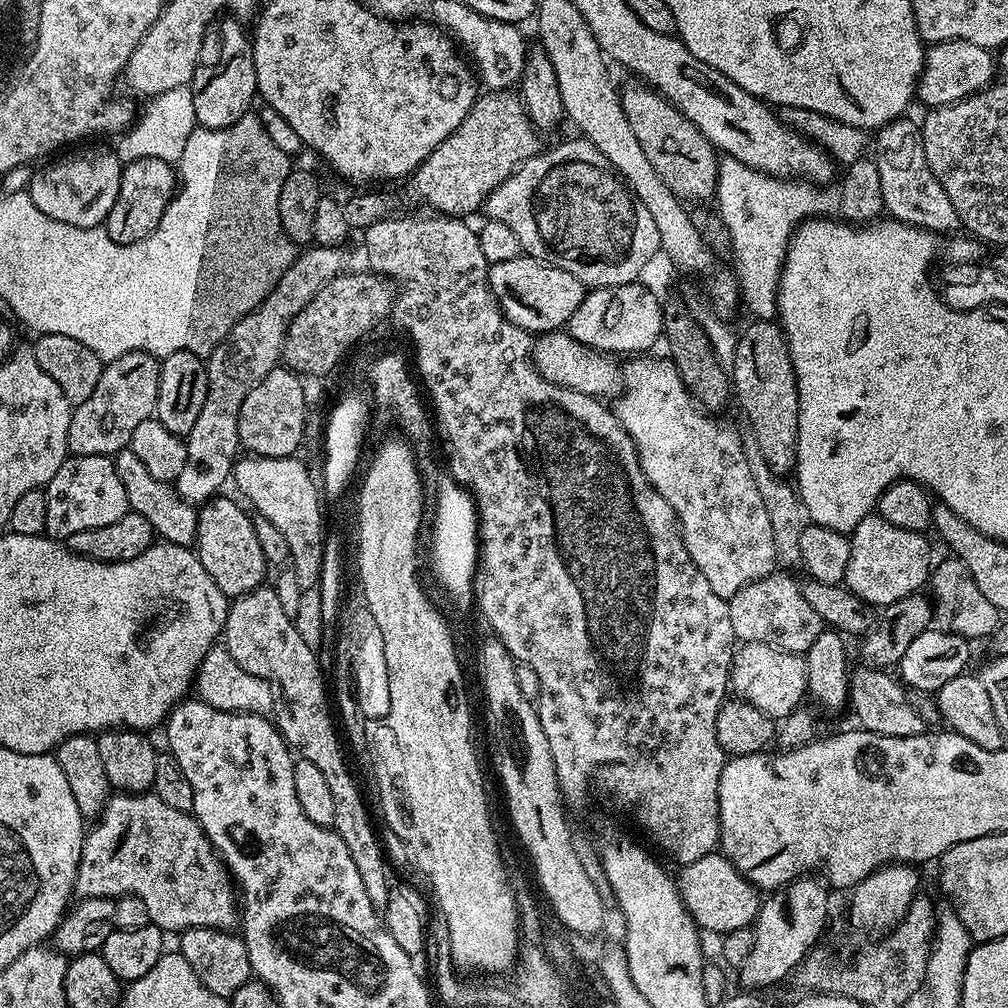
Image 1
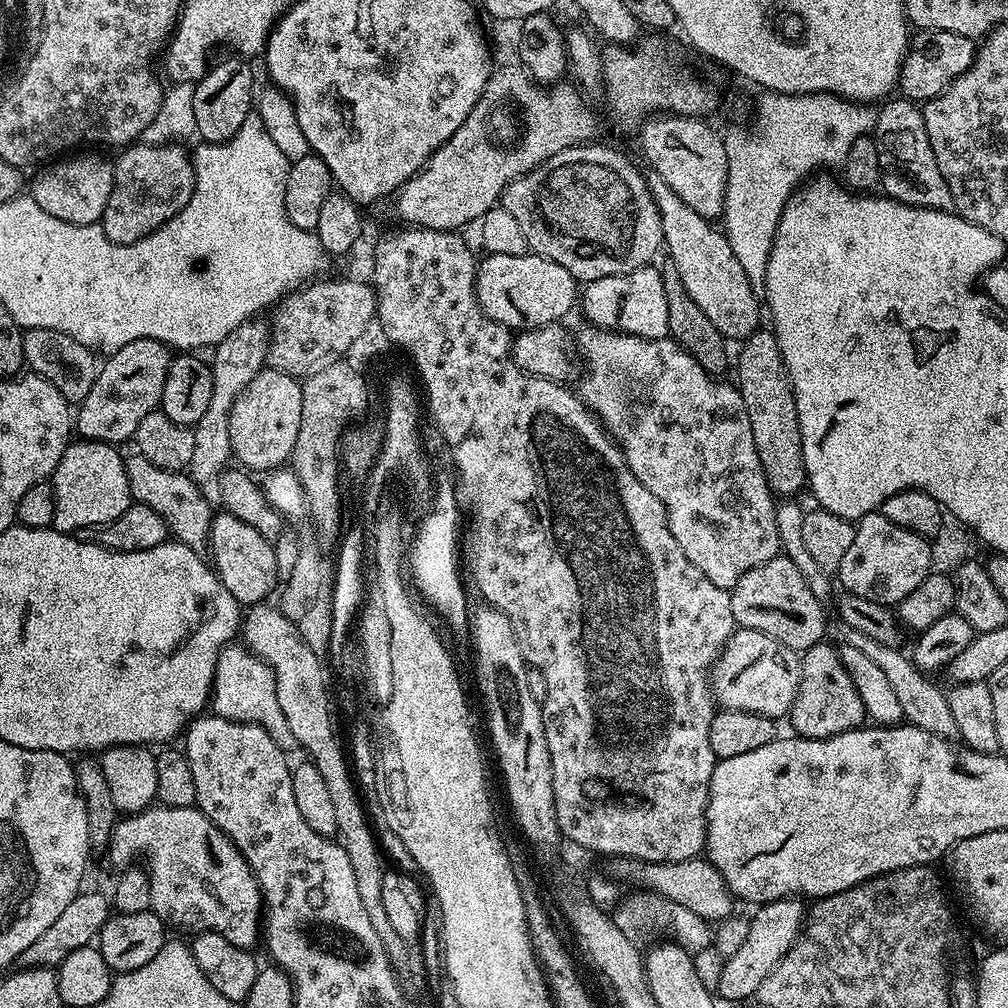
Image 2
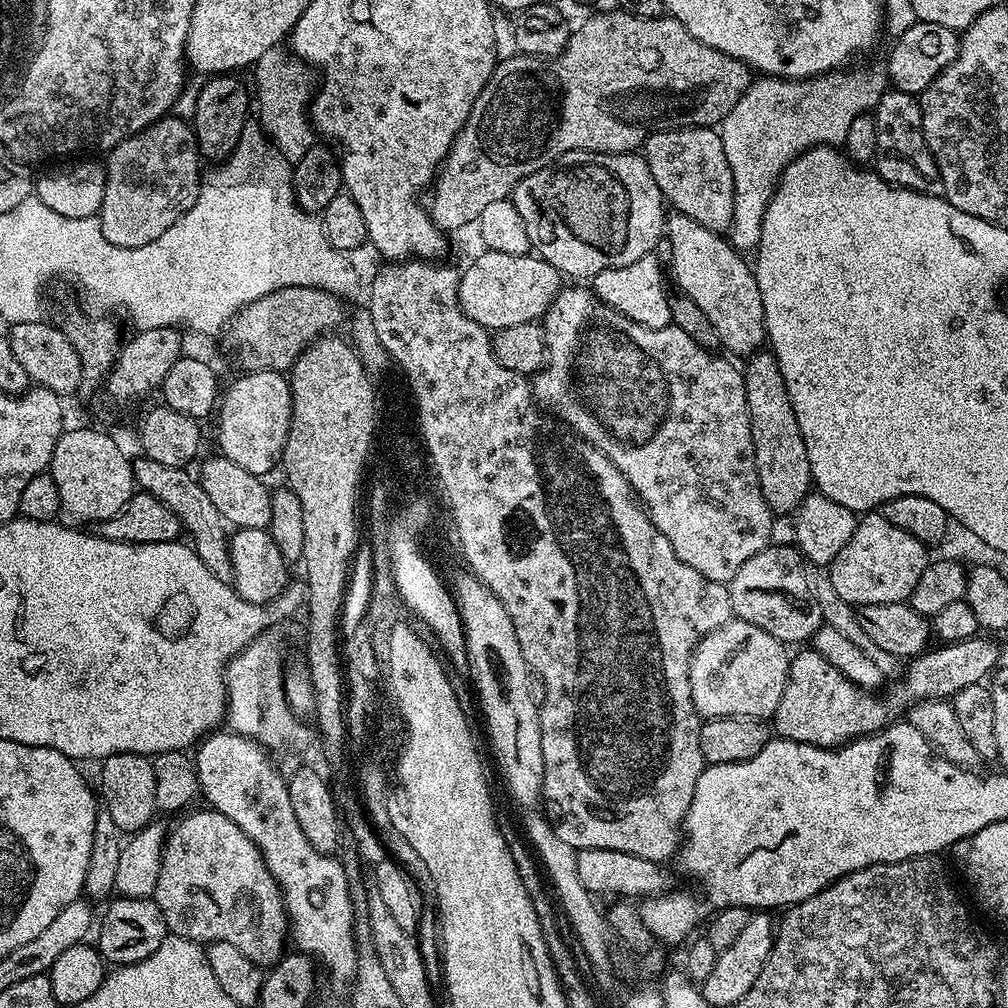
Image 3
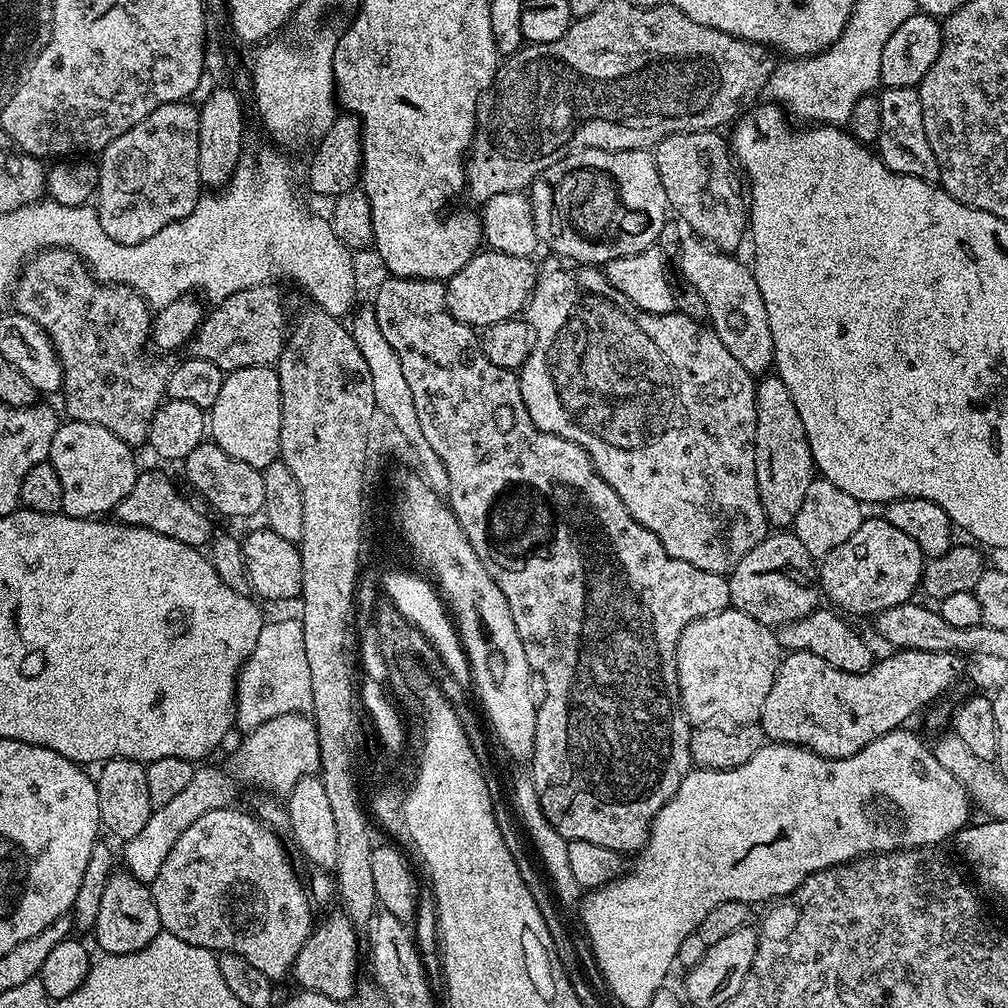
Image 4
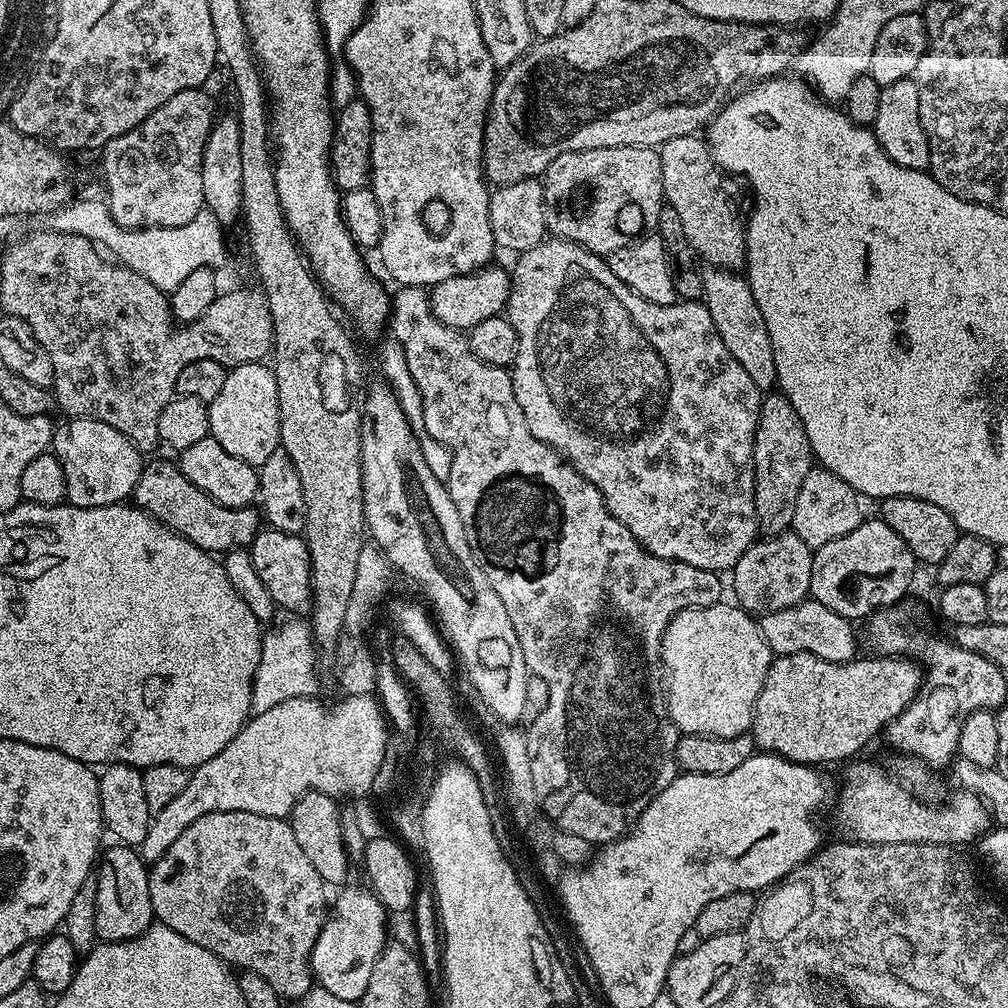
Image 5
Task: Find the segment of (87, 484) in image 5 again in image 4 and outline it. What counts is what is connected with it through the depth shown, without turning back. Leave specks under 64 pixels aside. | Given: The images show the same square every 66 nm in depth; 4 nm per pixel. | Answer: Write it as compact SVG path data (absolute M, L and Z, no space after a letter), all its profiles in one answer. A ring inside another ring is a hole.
M71 418L65 419L65 421L65 424L63 421L56 425L54 442L50 442L50 454L47 458L47 463L52 464L54 470L58 470L58 479L62 482L63 515L83 520L103 517L105 514L111 513L118 506L118 502L122 502L122 498L126 498L126 494L130 494L138 475L137 453L126 442L122 442L122 438L118 438L118 434L110 434L110 430L106 430L106 426L98 426Z

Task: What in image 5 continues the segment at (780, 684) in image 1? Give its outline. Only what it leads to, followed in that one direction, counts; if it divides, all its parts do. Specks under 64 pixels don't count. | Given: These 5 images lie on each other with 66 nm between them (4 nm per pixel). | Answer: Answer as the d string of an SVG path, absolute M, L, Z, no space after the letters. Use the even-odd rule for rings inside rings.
M721 602L705 608L682 610L666 626L662 649L662 668L666 673L668 717L686 736L734 738L748 732L758 694L766 682L774 653L760 633L760 625L749 613L735 603Z

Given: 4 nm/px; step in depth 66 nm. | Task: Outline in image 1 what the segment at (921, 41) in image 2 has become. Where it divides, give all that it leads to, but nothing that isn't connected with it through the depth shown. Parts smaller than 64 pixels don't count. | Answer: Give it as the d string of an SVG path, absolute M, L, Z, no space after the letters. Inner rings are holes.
M947 40L931 45L924 54L924 70L920 73L918 100L924 103L925 109L953 104L988 87L997 71L998 64L993 53L982 46L974 46L974 42Z

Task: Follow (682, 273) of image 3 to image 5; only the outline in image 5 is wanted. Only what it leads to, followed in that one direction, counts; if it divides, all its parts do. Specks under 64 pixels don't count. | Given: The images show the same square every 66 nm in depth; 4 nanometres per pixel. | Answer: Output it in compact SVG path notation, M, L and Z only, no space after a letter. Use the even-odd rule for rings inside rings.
M712 266L707 271L703 273L704 296L710 318L714 318L714 326L718 326L722 342L726 342L726 350L730 350L734 358L738 358L738 366L746 370L746 375L754 382L754 386L761 390L775 389L777 383L774 350L770 346L766 318L762 318L762 310L758 310L758 302L754 302L754 294L747 279L739 271L727 268Z

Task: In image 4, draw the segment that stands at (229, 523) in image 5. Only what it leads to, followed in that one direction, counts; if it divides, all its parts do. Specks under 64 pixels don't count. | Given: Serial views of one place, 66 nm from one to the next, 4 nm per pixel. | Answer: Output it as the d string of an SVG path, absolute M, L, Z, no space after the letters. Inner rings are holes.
M141 471L134 486L114 509L114 516L121 524L133 524L146 530L154 530L166 538L174 538L191 548L203 549L214 535L212 524L172 485L168 476L160 472Z

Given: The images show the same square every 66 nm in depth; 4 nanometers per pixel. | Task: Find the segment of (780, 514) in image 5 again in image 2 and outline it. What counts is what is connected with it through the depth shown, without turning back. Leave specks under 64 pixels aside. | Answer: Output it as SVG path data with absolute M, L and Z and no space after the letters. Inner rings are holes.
M771 330L752 332L739 348L740 357L734 360L734 380L742 394L746 414L750 414L750 430L754 430L764 477L777 497L795 497L795 492L805 487L808 475L802 458L802 438L792 383L778 350L776 333Z

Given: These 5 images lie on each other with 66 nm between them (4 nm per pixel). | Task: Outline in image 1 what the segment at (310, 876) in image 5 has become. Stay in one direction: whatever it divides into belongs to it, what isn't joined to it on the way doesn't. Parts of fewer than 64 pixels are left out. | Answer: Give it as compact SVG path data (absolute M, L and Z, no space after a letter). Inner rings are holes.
M112 794L109 795L108 805L102 810L102 814L95 821L96 824L87 829L82 846L82 858L78 862L78 874L76 875L76 886L74 889L77 897L103 896L119 898L121 896L137 896L142 902L146 902L148 919L157 928L165 933L179 934L188 928L222 928L232 930L238 924L238 892L234 887L234 881L228 874L228 869L224 867L224 861L212 851L212 843L206 838L202 826L191 812L174 810L174 806L166 806L162 798L154 794Z

